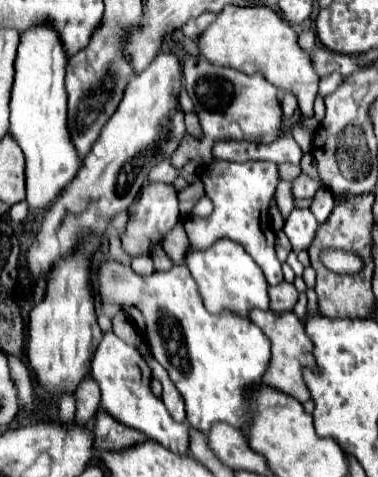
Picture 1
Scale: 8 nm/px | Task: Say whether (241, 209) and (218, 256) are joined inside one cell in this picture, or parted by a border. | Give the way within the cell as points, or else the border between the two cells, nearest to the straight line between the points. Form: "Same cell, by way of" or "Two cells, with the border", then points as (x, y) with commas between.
Two cells, with the border (200, 251), (205, 251), (206, 248), (213, 247), (213, 245), (217, 243), (219, 239), (234, 240), (235, 243), (241, 244), (244, 247), (244, 249)

